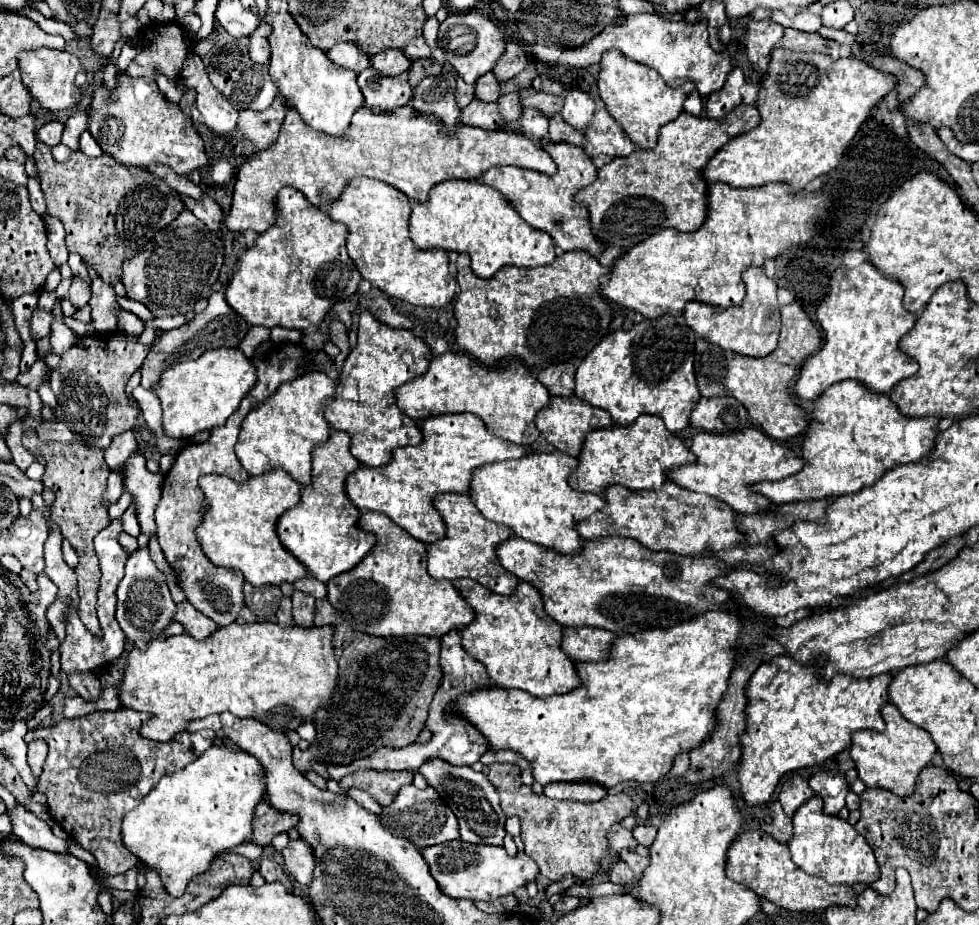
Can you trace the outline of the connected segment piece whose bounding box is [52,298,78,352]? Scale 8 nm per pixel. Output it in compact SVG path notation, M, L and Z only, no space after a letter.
M58 298L56 304L54 304L54 308L52 308L52 316L54 316L54 320L52 320L52 348L66 352L66 348L70 348L70 346L74 344L74 340L78 338L78 334L72 332L72 330L66 326L64 316L62 316L60 302L62 302L62 300Z

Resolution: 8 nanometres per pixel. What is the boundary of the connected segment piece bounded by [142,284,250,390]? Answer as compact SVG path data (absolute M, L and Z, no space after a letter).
M222 284L220 292L216 292L208 298L208 308L204 312L196 314L184 326L180 326L176 330L168 330L168 332L162 334L160 342L148 352L148 356L142 364L142 386L144 388L154 390L154 386L158 384L162 372L166 368L182 362L182 360L198 358L206 350L214 350L214 348L220 348L220 346L228 346L228 348L240 346L240 342L244 340L244 336L250 330L250 324L238 312L234 312L234 308L230 308L230 304L224 300L224 288L226 288L226 284Z

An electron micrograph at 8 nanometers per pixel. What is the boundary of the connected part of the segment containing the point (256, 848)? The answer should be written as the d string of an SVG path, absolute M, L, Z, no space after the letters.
M244 843L235 848L224 850L224 852L220 852L218 856L225 854L225 853L240 854L240 855L246 856L246 858L253 861L261 857L263 853L263 847L257 844L253 844L253 843Z

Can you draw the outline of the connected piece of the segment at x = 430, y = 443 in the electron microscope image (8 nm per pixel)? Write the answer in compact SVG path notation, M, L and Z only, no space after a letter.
M474 414L432 416L418 424L424 434L422 444L398 448L386 466L358 468L348 476L346 492L362 512L384 512L416 540L432 544L446 536L446 524L434 508L434 496L446 492L468 494L476 468L498 460L520 458L530 454L530 450L526 446L496 438L488 426L484 426L484 420Z

